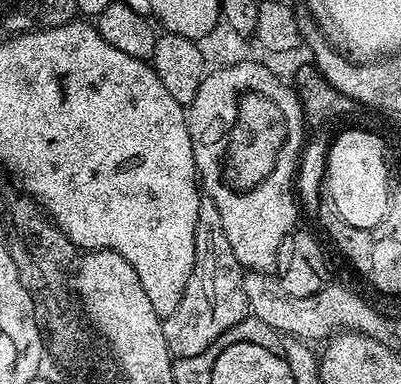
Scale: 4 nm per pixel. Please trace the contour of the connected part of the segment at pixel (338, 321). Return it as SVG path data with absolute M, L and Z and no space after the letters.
M248 271L244 274L244 290L248 300L248 312L253 317L262 319L281 335L291 329L290 336L298 337L304 342L323 342L331 338L337 331L351 331L370 336L376 333L372 329L372 321L364 325L364 317L377 317L381 310L376 305L367 305L358 294L344 285L329 283L314 298L303 301L298 295L290 295L284 289L284 282L276 280L271 272L257 273Z

